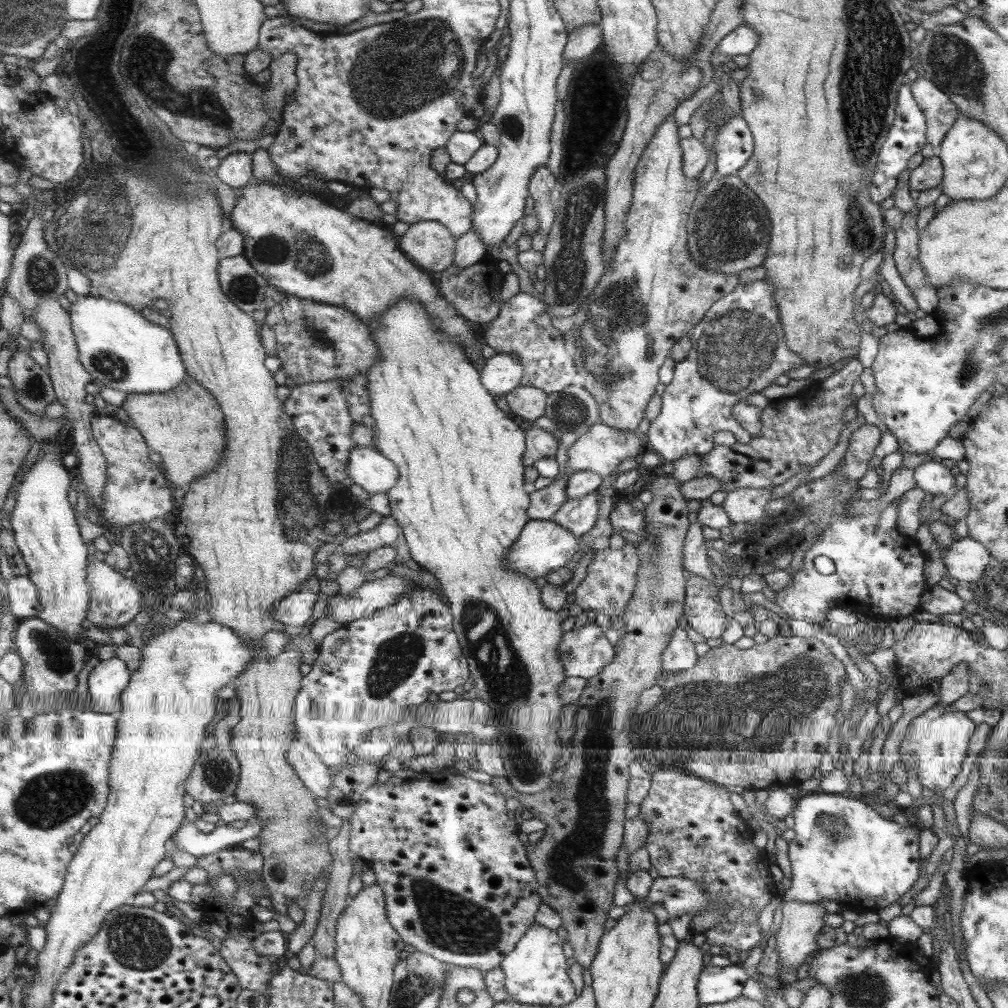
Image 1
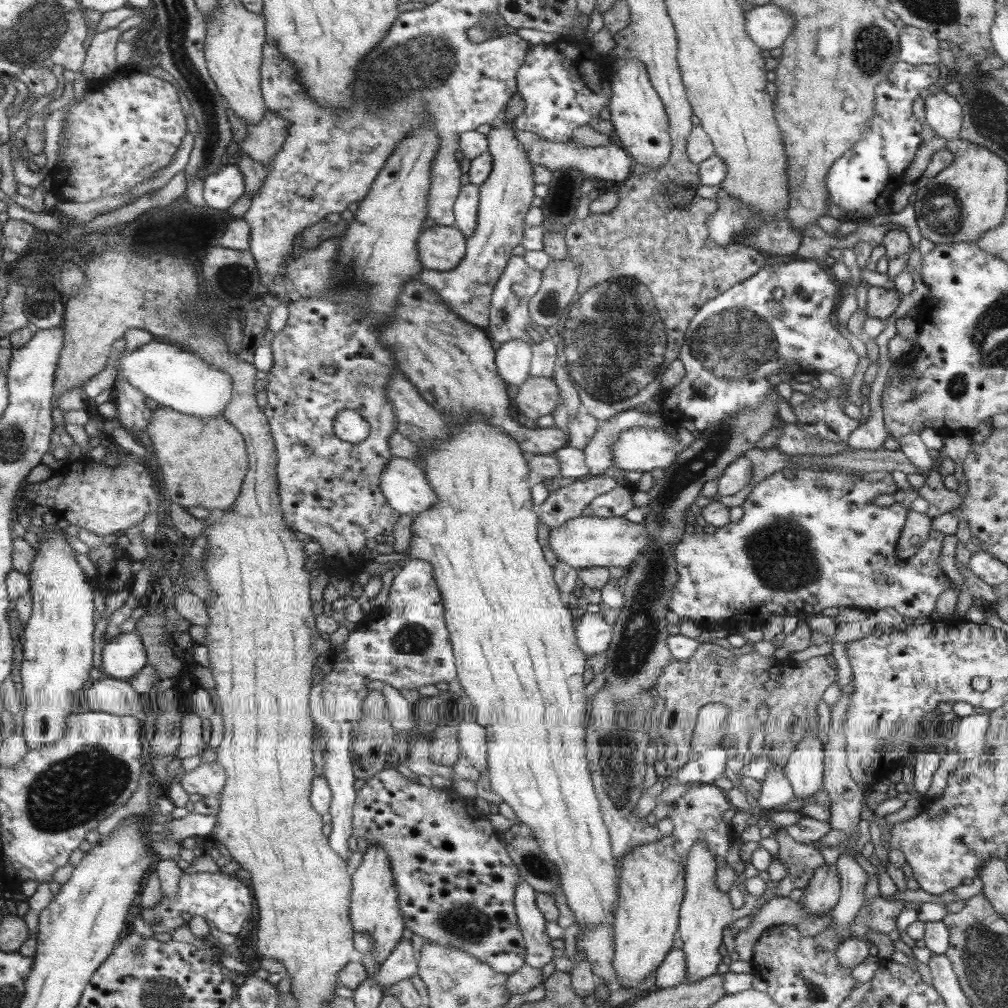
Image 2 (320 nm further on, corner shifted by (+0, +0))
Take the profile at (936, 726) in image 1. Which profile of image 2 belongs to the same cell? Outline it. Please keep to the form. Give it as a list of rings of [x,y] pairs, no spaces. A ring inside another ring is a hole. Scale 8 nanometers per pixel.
[[[973,713],[959,719],[955,736],[951,739],[955,741],[960,760],[970,761],[971,758],[982,756],[987,726],[990,726],[990,718],[985,714]]]

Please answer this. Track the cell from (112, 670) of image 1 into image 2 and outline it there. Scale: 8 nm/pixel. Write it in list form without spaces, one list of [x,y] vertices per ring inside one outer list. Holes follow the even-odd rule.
[[[135,630],[120,633],[105,645],[104,666],[101,671],[105,676],[129,680],[143,671],[148,662],[147,647]]]

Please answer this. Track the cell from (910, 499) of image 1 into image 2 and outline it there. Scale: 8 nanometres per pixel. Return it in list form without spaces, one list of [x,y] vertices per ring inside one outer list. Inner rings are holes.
[[[916,511],[907,514],[906,526],[902,527],[902,534],[899,536],[898,548],[895,550],[895,557],[905,561],[911,558],[928,539],[931,519]]]

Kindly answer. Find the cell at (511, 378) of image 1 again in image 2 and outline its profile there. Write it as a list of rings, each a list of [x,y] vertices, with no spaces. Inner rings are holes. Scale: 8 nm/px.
[[[519,339],[498,344],[495,362],[498,363],[498,374],[507,385],[519,388],[527,381],[527,377],[530,376],[530,360],[533,356],[530,347]]]

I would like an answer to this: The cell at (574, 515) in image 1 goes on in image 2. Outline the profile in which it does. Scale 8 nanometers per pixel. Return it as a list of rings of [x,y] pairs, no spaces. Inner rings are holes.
[[[623,483],[616,484],[609,492],[599,494],[589,501],[589,504],[581,511],[581,516],[596,516],[599,518],[623,517],[627,510],[633,508],[631,495]]]

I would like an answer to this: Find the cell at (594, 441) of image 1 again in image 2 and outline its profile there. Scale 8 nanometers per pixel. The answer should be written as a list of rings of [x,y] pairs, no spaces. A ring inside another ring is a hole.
[[[631,427],[618,434],[612,444],[611,452],[614,456],[614,467],[621,470],[635,470],[635,472],[650,472],[655,468],[665,470],[674,464],[678,457],[676,449],[682,447],[677,436],[670,437],[661,428]]]

